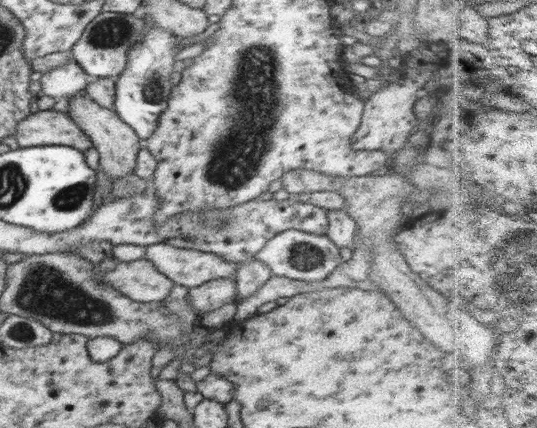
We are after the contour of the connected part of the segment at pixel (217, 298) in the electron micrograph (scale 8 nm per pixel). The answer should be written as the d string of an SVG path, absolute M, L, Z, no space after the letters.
M235 276L216 278L198 286L198 288L190 289L188 302L195 312L201 316L212 310L218 310L225 304L234 302L235 292Z

